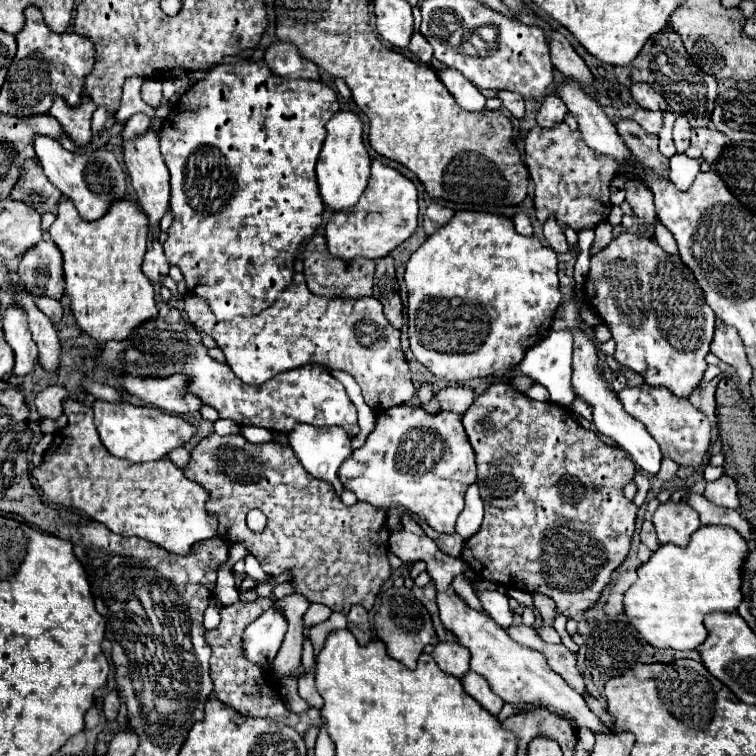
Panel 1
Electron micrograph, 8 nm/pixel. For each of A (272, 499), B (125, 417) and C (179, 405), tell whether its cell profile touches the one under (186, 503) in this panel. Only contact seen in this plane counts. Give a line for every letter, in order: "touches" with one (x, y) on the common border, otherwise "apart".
A: touches (206, 501)
B: touches (112, 453)
C: apart

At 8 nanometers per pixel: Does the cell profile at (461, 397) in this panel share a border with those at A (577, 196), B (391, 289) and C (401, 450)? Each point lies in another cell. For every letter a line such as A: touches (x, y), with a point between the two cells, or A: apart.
A: apart
B: apart
C: touches (451, 411)

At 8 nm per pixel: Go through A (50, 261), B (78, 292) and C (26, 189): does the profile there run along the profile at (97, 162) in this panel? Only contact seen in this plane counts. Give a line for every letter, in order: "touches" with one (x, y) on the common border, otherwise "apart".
A: apart
B: touches (96, 219)
C: touches (47, 177)

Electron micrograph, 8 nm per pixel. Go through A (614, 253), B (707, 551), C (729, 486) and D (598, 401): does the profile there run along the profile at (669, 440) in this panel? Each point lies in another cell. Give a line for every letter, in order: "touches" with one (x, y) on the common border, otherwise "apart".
A: touches (667, 389)
B: apart
C: apart
D: touches (641, 423)

